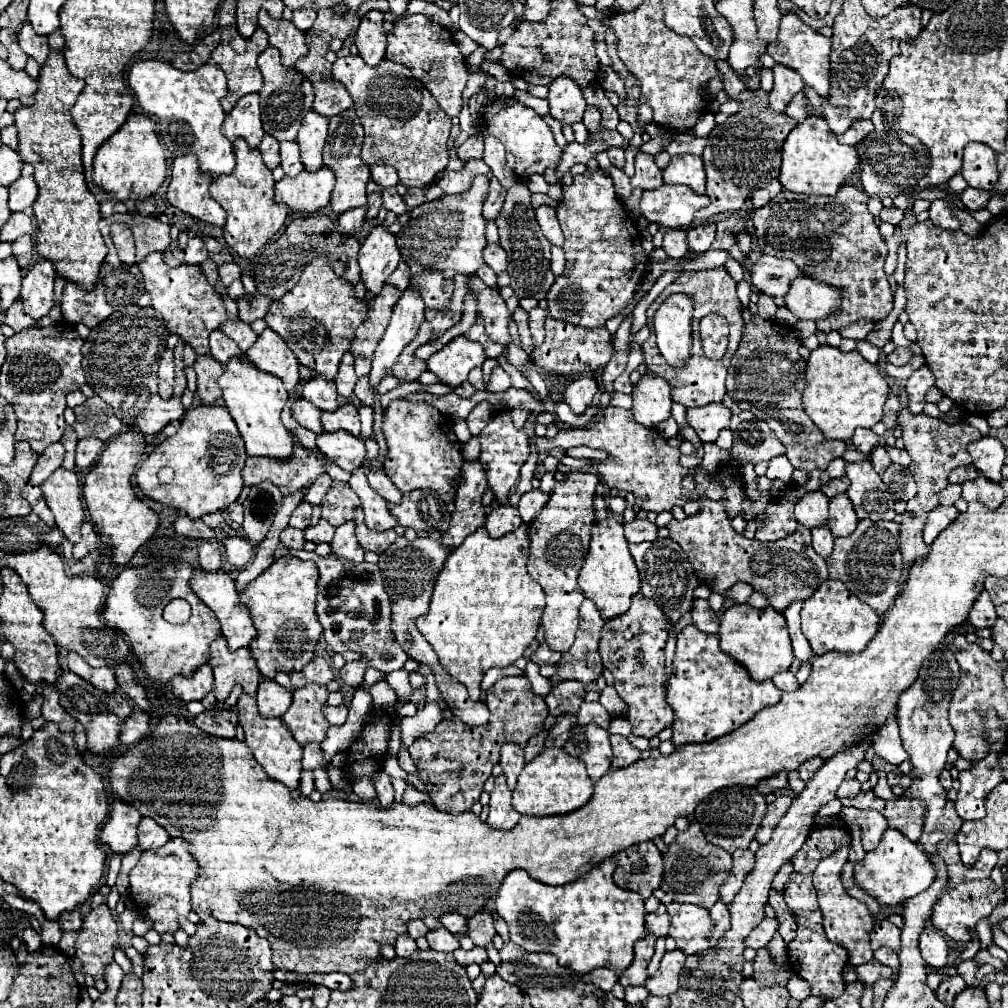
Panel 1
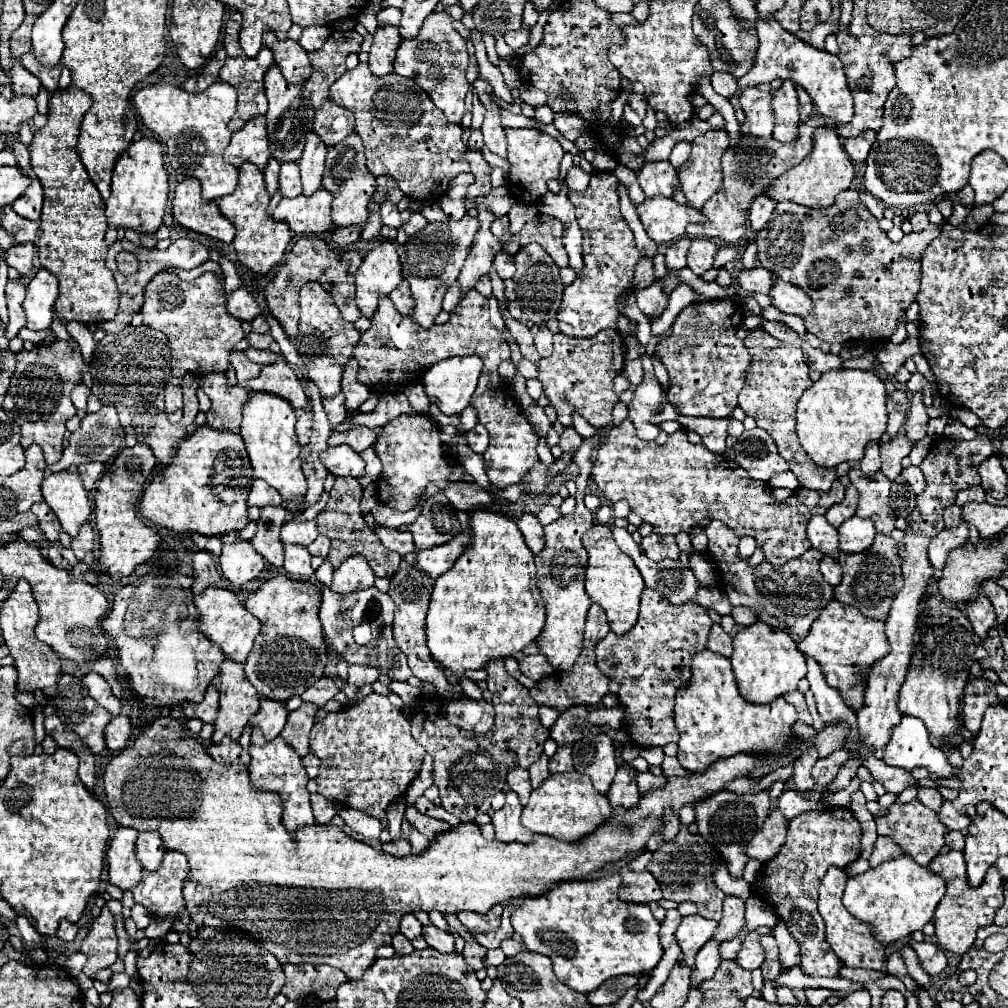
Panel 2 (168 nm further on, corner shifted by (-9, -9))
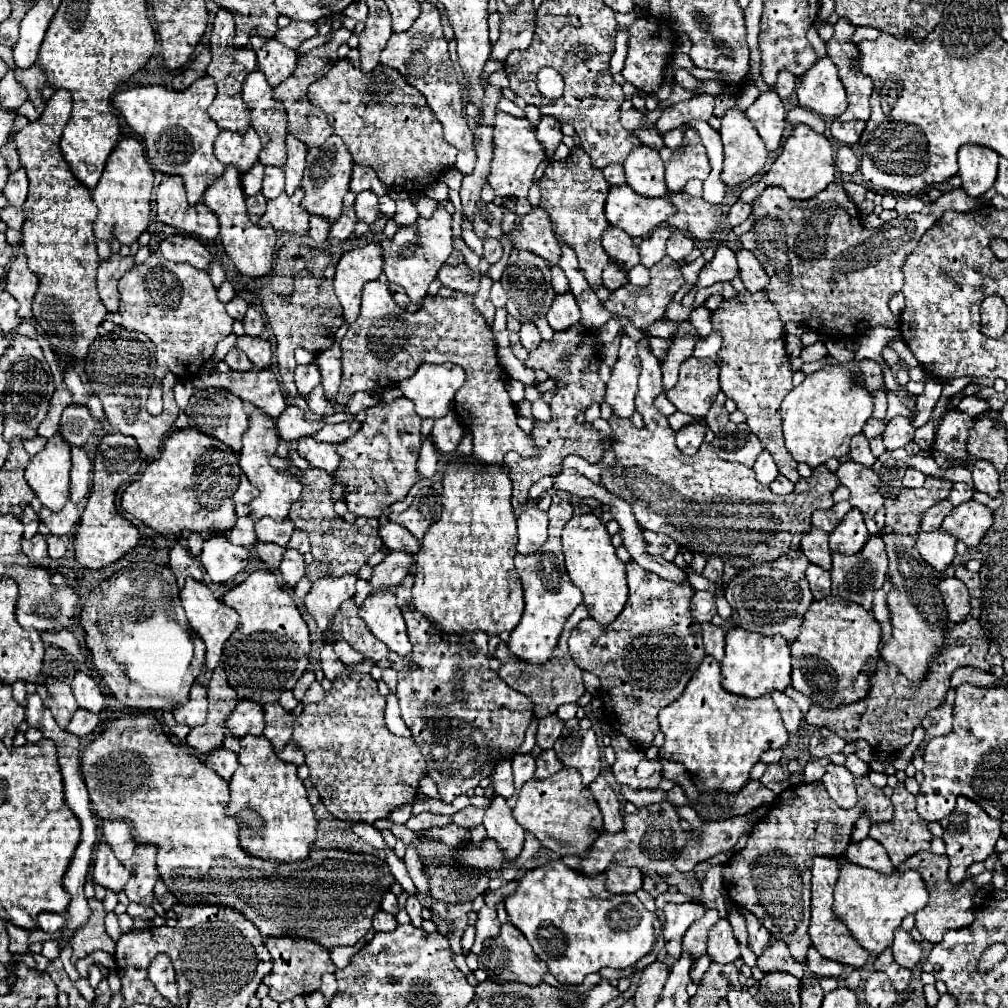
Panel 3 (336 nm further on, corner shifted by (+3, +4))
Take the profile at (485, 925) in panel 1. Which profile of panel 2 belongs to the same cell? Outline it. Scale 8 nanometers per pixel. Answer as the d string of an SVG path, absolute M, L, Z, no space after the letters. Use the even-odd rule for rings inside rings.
M495 904L487 914L473 914L473 912L459 912L457 918L463 926L467 926L469 930L473 932L489 932L489 930L495 930L499 926L499 920L501 920L501 912L503 912L503 906L501 904Z

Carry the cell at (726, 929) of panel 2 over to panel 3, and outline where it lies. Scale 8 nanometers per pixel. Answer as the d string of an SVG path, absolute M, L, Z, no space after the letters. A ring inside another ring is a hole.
M707 909L705 915L687 929L687 933L683 937L683 951L693 957L693 963L701 955L705 955L705 949L707 949L707 945L705 945L707 933L717 923L717 919L719 919L719 913L715 909Z

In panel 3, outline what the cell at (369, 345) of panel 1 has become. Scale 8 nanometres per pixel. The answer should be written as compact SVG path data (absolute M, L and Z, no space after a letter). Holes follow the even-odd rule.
M369 281L363 287L359 319L349 325L341 351L343 381L335 397L339 405L347 405L359 391L383 389L411 377L421 363L453 363L465 371L465 383L459 389L459 397L455 397L455 413L473 433L473 457L489 465L501 463L507 451L515 451L521 457L537 457L533 437L517 425L517 409L505 389L507 379L497 361L491 327L475 311L469 295L441 287L437 295L425 297L417 313L407 313L393 301L387 281Z

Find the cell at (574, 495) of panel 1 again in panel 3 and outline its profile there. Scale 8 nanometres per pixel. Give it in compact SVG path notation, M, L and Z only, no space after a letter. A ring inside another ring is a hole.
M553 497L547 515L549 515L549 539L545 541L545 545L537 553L515 555L515 569L521 577L525 591L525 609L519 625L511 631L507 647L515 657L533 665L543 665L549 661L569 613L573 613L573 609L583 601L581 589L577 589L567 575L561 551L561 529L573 515L571 503Z

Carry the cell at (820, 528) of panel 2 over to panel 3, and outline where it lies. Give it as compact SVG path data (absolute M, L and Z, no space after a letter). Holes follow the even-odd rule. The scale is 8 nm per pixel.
M811 529L807 535L801 537L801 551L809 559L809 563L819 565L825 571L831 569L829 537L821 529Z

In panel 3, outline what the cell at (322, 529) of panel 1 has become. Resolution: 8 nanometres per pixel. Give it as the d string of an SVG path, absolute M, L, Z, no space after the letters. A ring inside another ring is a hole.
M295 531L295 533L291 535L291 541L289 541L287 549L295 549L295 551L299 551L299 553L303 553L303 555L309 553L309 549L311 549L309 537L307 537L305 533L301 533L301 531Z

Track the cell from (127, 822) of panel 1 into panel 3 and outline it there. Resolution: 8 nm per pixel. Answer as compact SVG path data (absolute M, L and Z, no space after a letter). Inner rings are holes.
M101 841L95 849L93 881L113 893L119 893L129 881L129 871L117 861L117 857L113 855L113 851L105 841Z

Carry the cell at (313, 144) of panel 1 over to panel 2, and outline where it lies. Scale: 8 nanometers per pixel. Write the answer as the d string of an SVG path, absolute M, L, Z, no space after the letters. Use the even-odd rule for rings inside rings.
M309 132L305 136L305 148L303 148L303 156L299 160L305 196L311 196L313 192L317 192L321 188L321 178L325 172L325 158L327 158L325 142L321 142L319 134Z

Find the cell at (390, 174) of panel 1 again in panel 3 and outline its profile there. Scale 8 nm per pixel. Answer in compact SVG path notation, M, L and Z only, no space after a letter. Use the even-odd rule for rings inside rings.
M353 165L353 175L351 175L349 189L353 193L373 191L377 197L381 197L381 195L387 193L387 189L383 187L383 183L377 179L375 169L369 169L369 167L363 167L363 165Z

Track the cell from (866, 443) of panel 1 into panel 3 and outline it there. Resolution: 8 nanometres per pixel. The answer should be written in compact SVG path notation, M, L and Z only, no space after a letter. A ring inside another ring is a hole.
M863 433L855 435L849 445L851 445L849 457L851 457L853 461L857 461L857 463L861 463L861 465L865 465L865 467L873 467L873 463L875 463L877 459L873 457L873 453L871 453L871 449L869 449L869 441L867 441L867 437L865 437Z

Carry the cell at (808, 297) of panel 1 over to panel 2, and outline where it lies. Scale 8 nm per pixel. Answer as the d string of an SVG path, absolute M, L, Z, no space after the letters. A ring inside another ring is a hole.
M775 278L775 280L777 282L773 284L773 290L769 294L773 306L777 306L781 312L805 318L805 314L813 310L813 300L801 288L781 282L781 278Z

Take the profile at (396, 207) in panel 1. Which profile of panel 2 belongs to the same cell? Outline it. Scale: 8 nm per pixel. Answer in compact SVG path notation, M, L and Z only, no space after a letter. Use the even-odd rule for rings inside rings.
M383 202L381 204L381 222L389 228L399 228L403 224L401 214L399 214L399 210L393 202Z

